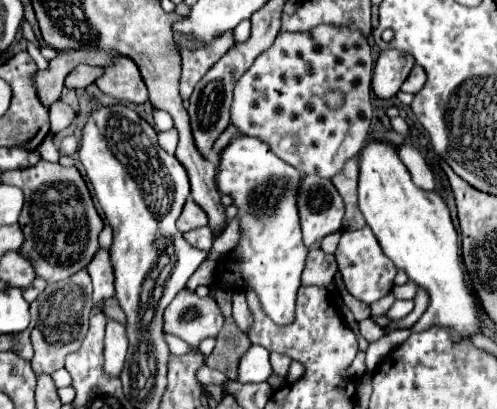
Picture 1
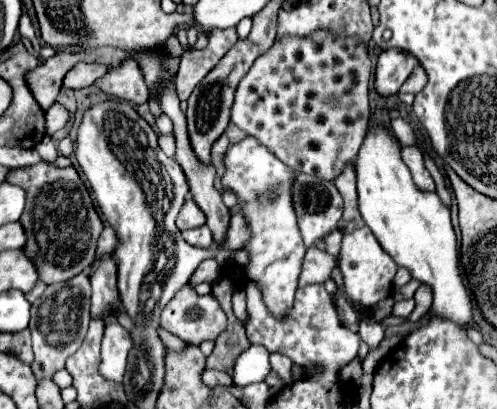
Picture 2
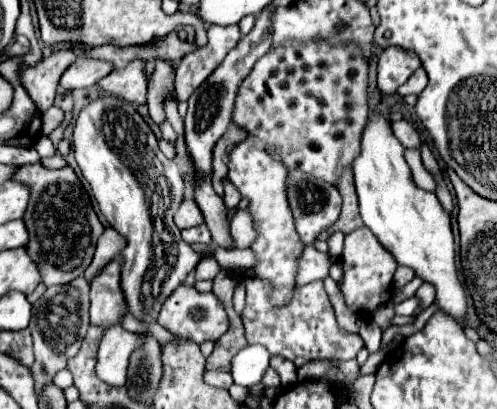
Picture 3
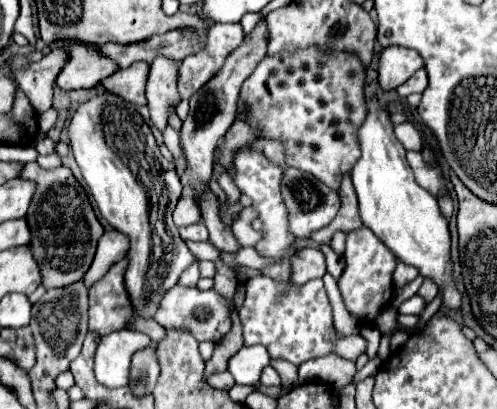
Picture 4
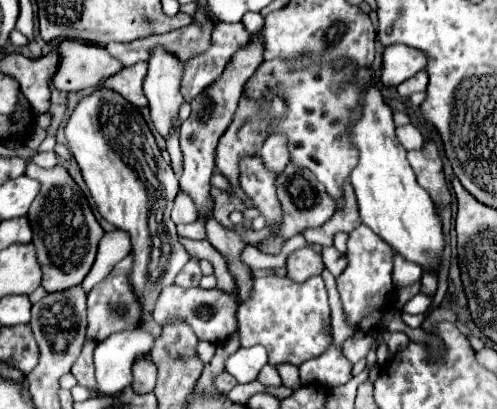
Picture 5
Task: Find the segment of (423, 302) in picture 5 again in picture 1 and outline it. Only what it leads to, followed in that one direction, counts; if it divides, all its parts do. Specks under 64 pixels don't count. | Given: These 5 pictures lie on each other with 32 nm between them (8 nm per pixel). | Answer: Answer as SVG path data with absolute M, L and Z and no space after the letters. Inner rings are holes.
M402 300L402 302L394 302L394 306L388 310L388 318L392 318L392 320L398 320L398 318L404 318L404 316L408 316L410 312L412 312L412 308L414 308L414 302L412 300Z

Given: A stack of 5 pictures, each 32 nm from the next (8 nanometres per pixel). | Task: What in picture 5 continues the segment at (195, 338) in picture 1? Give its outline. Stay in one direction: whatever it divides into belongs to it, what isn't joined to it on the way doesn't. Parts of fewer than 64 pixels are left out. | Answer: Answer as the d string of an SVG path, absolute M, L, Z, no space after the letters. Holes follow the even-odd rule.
M172 284L172 286L166 286L160 292L152 316L158 324L164 324L164 322L174 320L174 318L188 320L188 324L194 328L198 340L208 340L212 344L218 344L218 342L222 344L224 340L228 340L228 336L232 336L238 330L238 318L236 318L238 306L240 306L240 300L234 292L224 292L220 288L210 288L210 290L186 288L184 290L180 286Z

